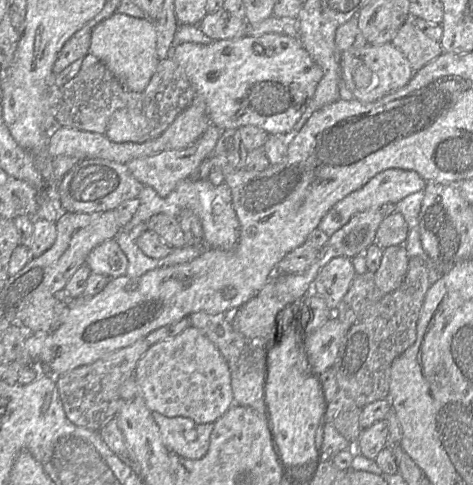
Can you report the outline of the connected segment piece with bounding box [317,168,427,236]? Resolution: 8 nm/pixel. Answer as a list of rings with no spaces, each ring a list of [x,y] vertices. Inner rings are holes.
[[[400,168],[386,169],[376,174],[364,186],[351,192],[337,202],[321,219],[317,228],[324,231],[328,236],[332,236],[344,226],[354,214],[370,209],[380,209],[382,205],[388,202],[398,203],[408,195],[424,190],[426,182],[427,181],[414,170]]]

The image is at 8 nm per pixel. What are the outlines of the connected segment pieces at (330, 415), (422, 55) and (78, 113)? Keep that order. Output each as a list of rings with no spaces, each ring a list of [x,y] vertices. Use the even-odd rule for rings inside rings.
[[[342,389],[328,402],[326,422],[331,423],[350,444],[356,444],[362,431],[359,417],[362,408]]]
[[[411,19],[402,24],[391,43],[403,52],[414,72],[443,52],[440,40],[426,35]]]
[[[88,52],[82,61],[79,72],[65,85],[53,90],[53,115],[60,126],[78,130],[105,134],[110,116],[121,108],[142,109],[143,93],[133,92],[127,89],[107,68],[107,66],[95,55]]]

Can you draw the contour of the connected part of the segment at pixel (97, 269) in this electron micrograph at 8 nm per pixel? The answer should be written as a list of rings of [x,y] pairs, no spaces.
[[[114,238],[93,248],[87,256],[85,265],[93,273],[102,274],[112,279],[126,274],[128,259]]]

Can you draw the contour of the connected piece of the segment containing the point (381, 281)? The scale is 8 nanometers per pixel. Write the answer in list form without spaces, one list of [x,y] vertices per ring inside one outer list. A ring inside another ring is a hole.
[[[403,244],[383,248],[381,263],[374,272],[375,284],[382,292],[392,292],[401,285],[408,270],[409,259]]]

